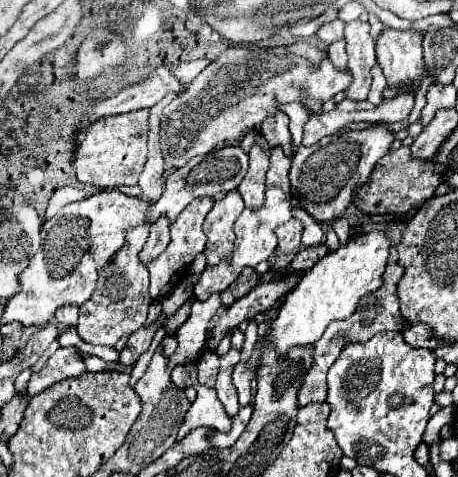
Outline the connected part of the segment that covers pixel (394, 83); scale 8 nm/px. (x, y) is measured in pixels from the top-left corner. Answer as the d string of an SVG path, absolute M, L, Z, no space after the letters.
M385 29L377 41L377 61L387 77L389 89L417 93L423 77L423 53L421 35L415 31L395 31Z

